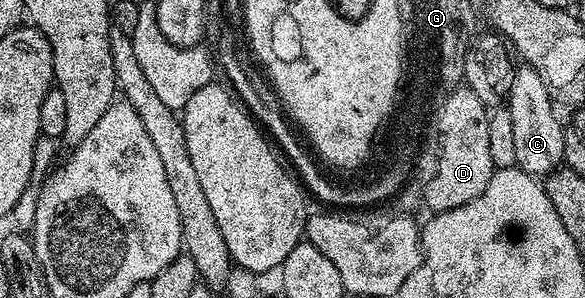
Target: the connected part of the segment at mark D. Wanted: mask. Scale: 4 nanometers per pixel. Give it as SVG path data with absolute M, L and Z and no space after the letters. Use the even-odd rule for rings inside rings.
M459 87L448 95L444 109L440 113L443 127L444 158L436 181L431 182L430 189L421 191L421 199L431 208L432 214L444 213L453 207L461 207L461 203L469 203L469 199L477 199L485 187L489 187L489 179L495 174L493 158L489 156L489 116L488 106L466 87Z

